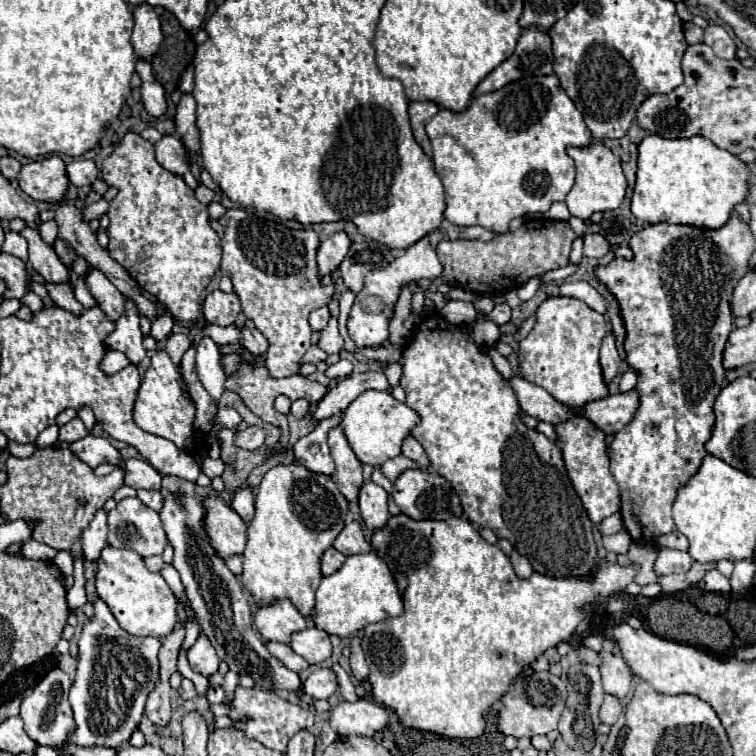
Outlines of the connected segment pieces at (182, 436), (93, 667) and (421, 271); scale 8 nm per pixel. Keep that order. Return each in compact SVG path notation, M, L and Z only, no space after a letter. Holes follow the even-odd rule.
M156 350L150 354L152 364L146 370L142 378L142 386L136 396L136 406L134 406L134 422L138 428L144 432L162 436L172 440L180 452L186 454L196 454L208 450L208 444L204 446L202 440L198 438L198 432L194 430L194 418L196 418L196 406L186 398L184 394L188 392L188 384L182 376L182 370L178 364L172 362L172 358L166 354L166 350Z
M98 600L94 604L96 618L90 620L80 636L80 654L78 654L78 672L76 672L76 682L70 688L70 704L74 710L74 720L78 724L78 730L74 736L70 736L72 744L78 746L112 746L120 748L124 742L130 740L130 734L136 730L142 712L144 712L144 702L146 696L154 690L154 684L158 682L158 650L160 650L160 640L152 636L132 636L126 630L122 630L108 610L108 606ZM128 684L134 684L134 688L128 694Z
M424 236L422 240L418 240L416 244L406 248L404 254L400 258L396 258L388 268L368 272L366 280L364 280L364 288L356 296L350 316L348 316L348 324L346 324L348 334L356 342L356 346L364 348L364 346L374 346L374 344L384 344L388 340L388 318L392 316L394 302L398 300L402 284L406 284L410 280L420 280L420 278L432 280L434 276L442 276L442 274L444 274L444 266L440 264L440 260L436 256L436 248L430 244L428 236Z

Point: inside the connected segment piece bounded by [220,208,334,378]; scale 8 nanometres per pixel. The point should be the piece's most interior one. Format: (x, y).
(273, 268)

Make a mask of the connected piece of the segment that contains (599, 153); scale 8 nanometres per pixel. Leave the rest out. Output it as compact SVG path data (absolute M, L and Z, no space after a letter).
M592 142L590 146L584 146L584 148L570 146L566 148L566 152L576 164L576 182L566 196L566 206L570 214L586 220L594 212L606 212L606 210L618 208L626 194L626 178L622 174L620 160L612 154L612 150L606 148L602 142Z

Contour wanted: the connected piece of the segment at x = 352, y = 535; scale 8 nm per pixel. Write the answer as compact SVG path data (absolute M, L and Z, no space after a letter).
M350 522L342 528L342 532L338 534L338 538L334 540L334 548L338 552L342 552L344 556L352 556L352 554L360 554L360 552L368 552L370 550L370 542L364 540L362 528L358 522Z

